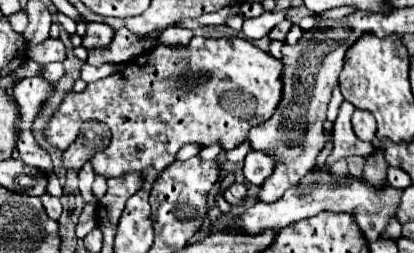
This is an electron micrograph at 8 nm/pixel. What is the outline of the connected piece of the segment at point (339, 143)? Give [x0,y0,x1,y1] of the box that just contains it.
[325,102,372,170]

